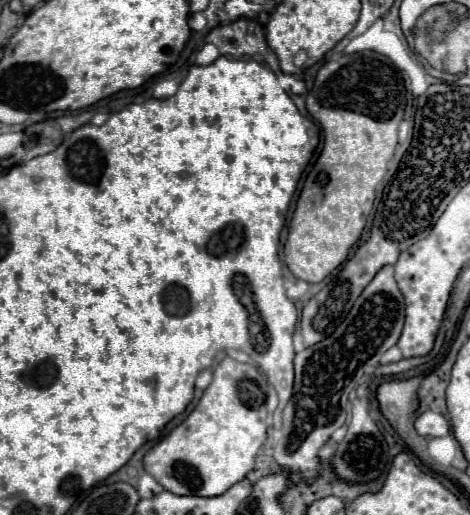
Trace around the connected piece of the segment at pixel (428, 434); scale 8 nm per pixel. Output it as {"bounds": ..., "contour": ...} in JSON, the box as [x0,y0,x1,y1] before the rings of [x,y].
{"bounds":[414,412,452,440],"contour":[[[424,412],[416,418],[414,422],[416,430],[420,436],[432,440],[432,438],[438,438],[438,436],[448,436],[452,430],[450,430],[450,424],[448,420],[440,414],[440,412]]]}

